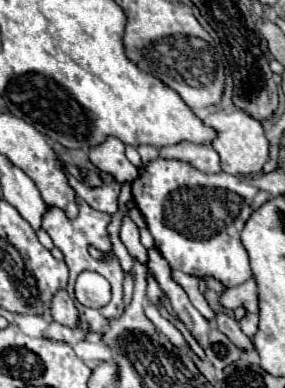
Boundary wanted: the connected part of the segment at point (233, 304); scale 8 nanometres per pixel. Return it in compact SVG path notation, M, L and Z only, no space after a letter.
M250 278L240 286L226 288L226 292L220 296L220 302L224 308L238 308L238 306L256 306L258 314L258 290L256 290L256 280Z

